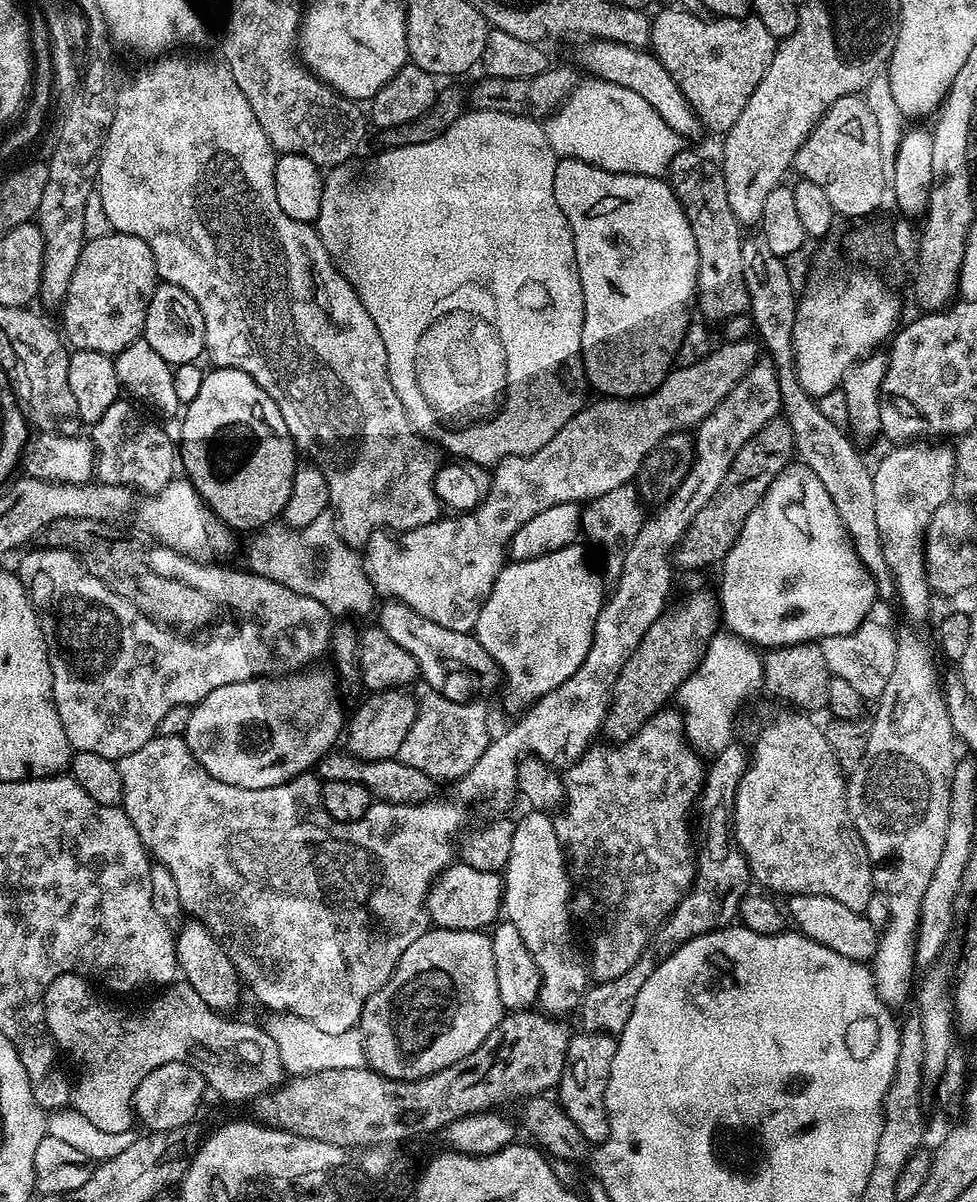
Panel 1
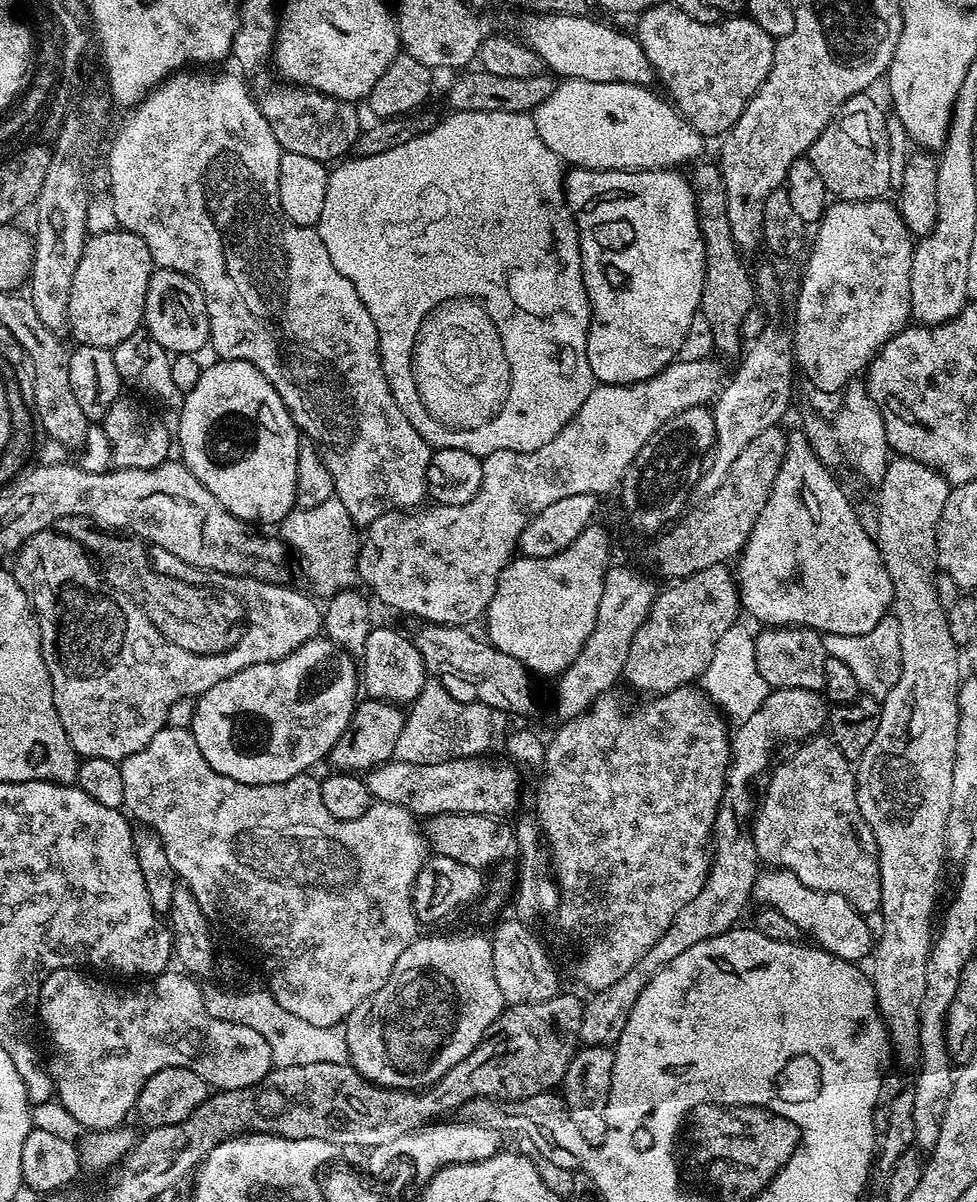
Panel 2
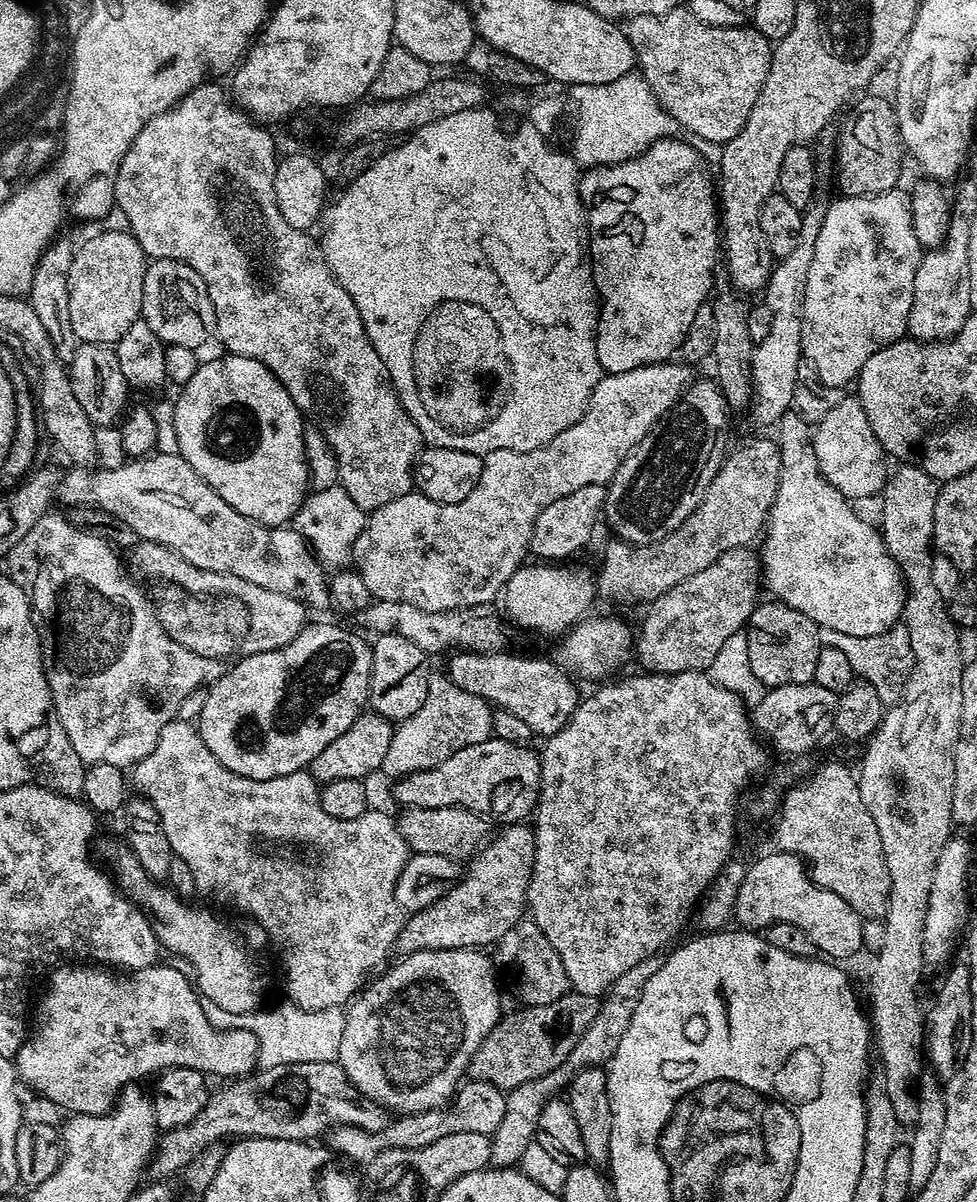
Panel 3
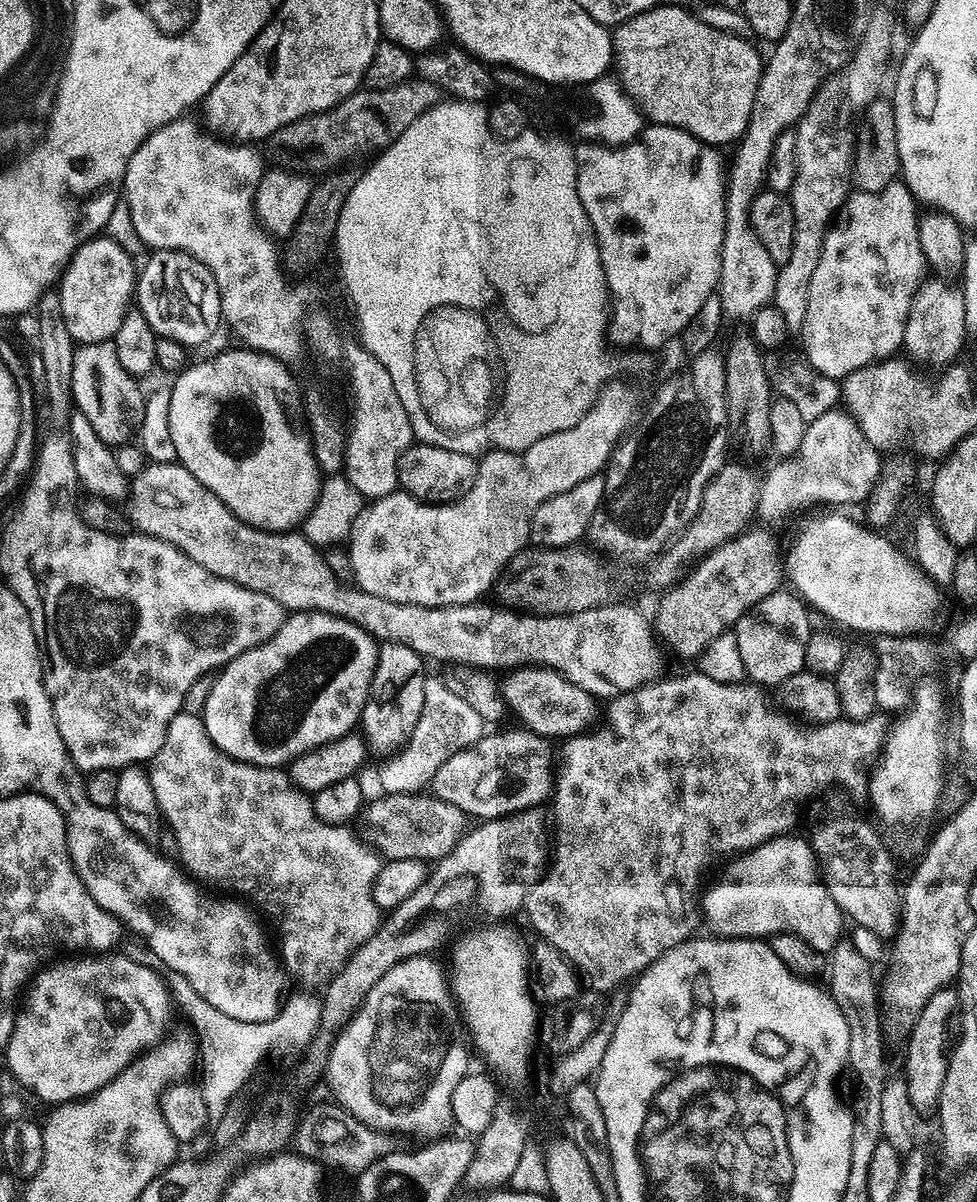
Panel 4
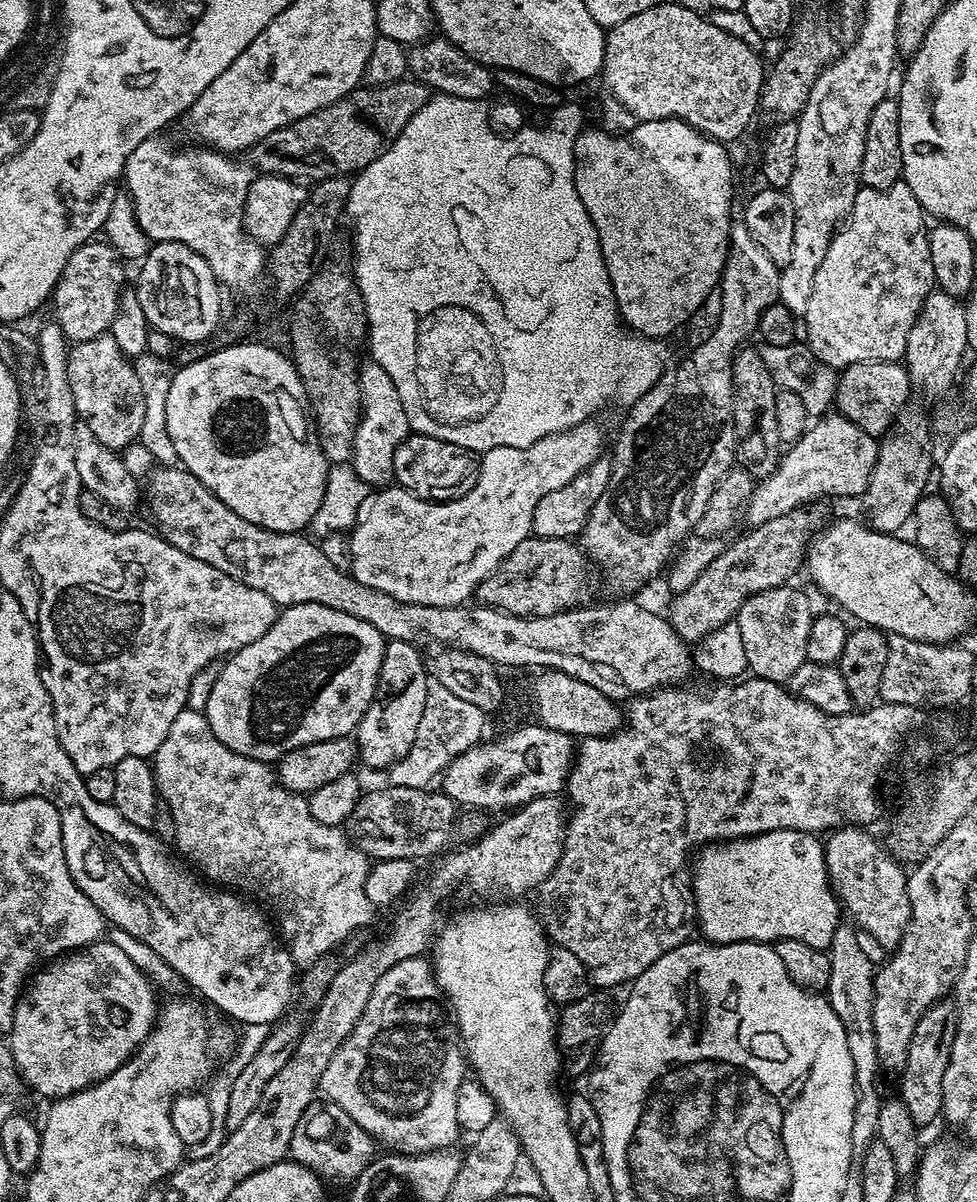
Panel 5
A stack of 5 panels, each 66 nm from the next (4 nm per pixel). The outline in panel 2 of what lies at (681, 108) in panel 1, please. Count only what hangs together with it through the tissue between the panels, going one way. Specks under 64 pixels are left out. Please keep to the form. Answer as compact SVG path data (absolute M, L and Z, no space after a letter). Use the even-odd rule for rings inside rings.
M565 12L529 15L524 24L522 40L541 56L545 65L557 77L585 79L586 82L651 85L654 73L635 35L628 33L627 36L590 17L588 14L571 16Z

